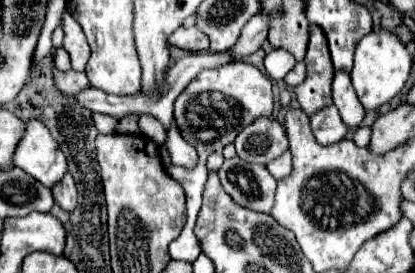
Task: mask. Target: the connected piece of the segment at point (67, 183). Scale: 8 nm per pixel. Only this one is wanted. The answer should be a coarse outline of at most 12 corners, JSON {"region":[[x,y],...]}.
{"region":[[70,172],[54,186],[58,206],[74,210],[76,186]]}

